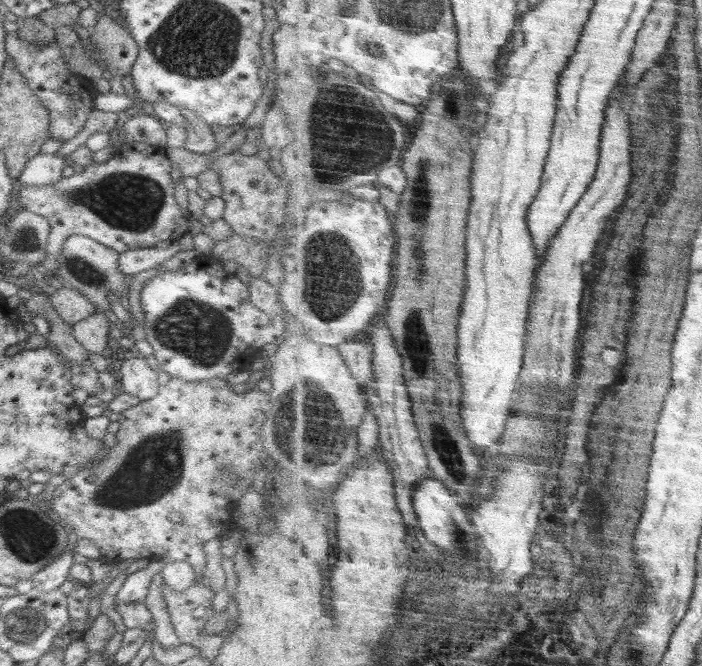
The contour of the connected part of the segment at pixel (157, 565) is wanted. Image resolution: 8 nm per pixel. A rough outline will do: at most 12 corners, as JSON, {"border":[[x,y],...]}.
{"border":[[149,560],[129,574],[114,607],[143,602],[167,560]]}

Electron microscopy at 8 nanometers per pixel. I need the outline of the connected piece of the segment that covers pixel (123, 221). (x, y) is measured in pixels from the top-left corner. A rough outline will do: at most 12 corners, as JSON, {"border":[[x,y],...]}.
{"border":[[126,138],[106,162],[22,185],[48,219],[45,259],[84,235],[116,252],[189,232],[160,147]]}

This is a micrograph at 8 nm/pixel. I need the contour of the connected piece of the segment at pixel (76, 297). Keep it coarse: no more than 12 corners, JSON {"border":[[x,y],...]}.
{"border":[[67,285],[47,299],[70,326],[98,312],[91,300]]}

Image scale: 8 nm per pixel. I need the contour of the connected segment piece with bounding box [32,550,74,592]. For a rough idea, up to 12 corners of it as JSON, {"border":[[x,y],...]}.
{"border":[[72,550],[64,551],[33,576],[42,592],[71,579]]}

